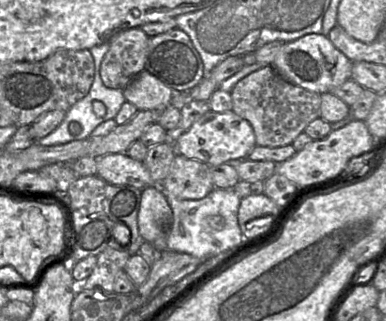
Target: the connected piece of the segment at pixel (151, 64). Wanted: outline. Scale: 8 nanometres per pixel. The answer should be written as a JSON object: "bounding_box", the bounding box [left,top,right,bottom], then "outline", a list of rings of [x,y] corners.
{"bounding_box":[145,27,206,93],"outline":[[[178,27],[150,38],[145,70],[161,80],[174,93],[190,92],[206,76],[198,51],[190,37]]]}

